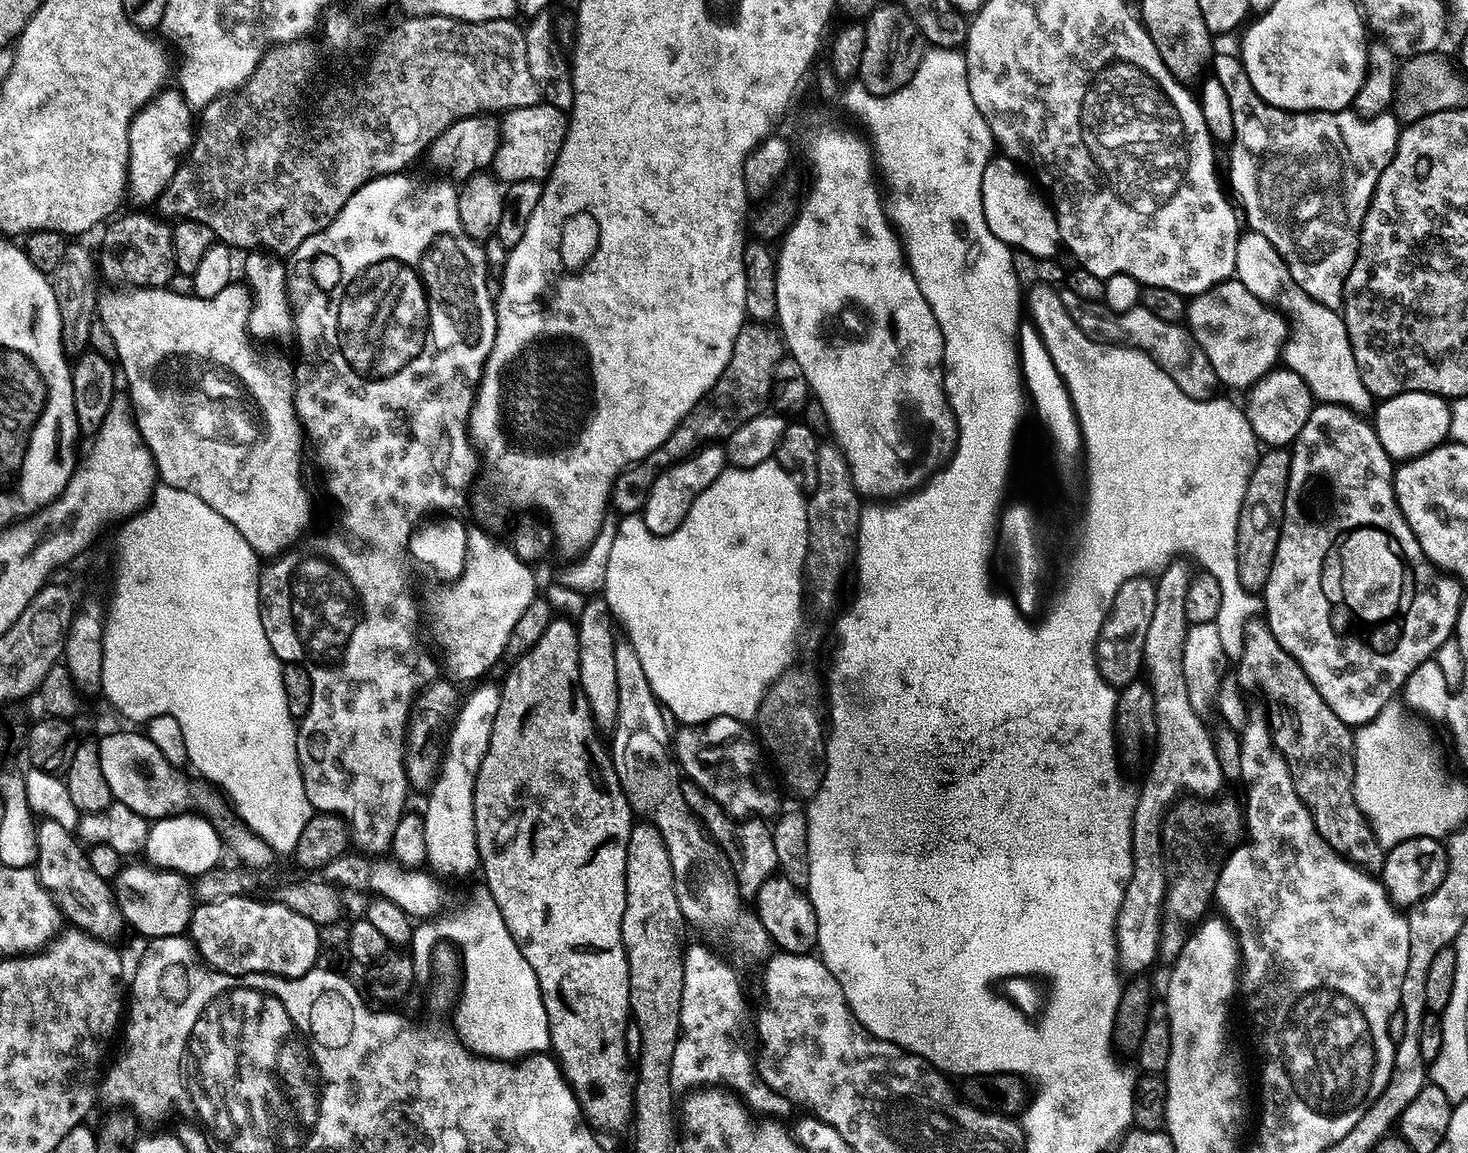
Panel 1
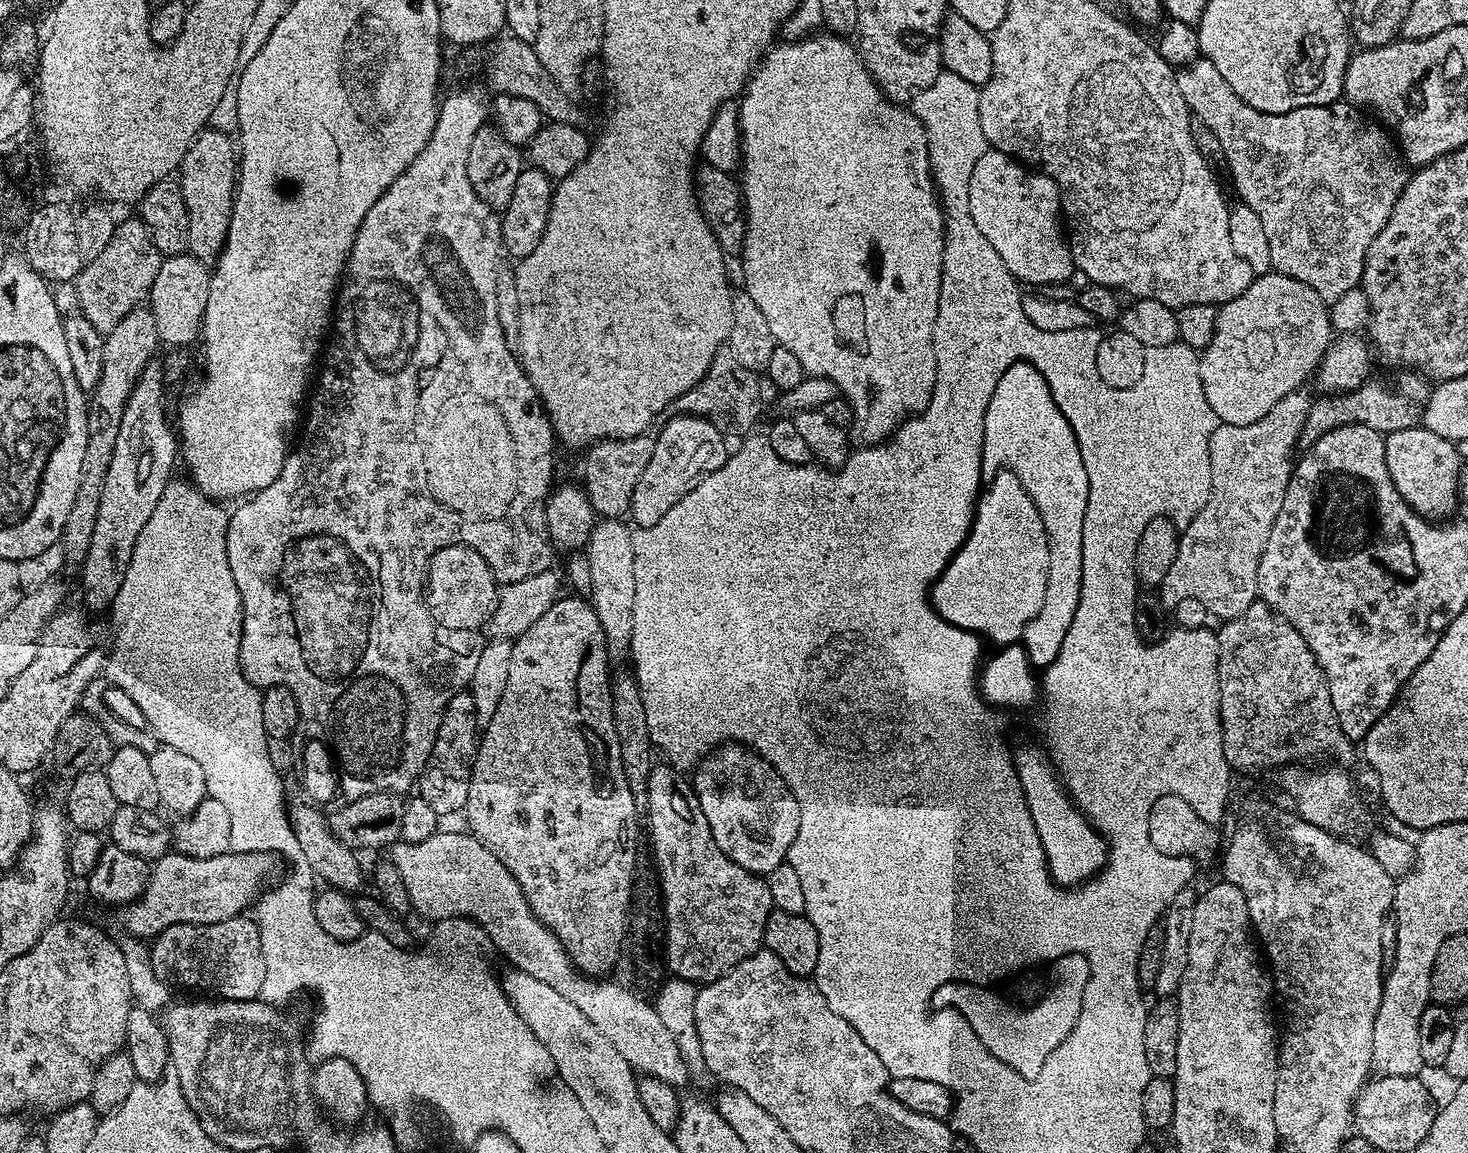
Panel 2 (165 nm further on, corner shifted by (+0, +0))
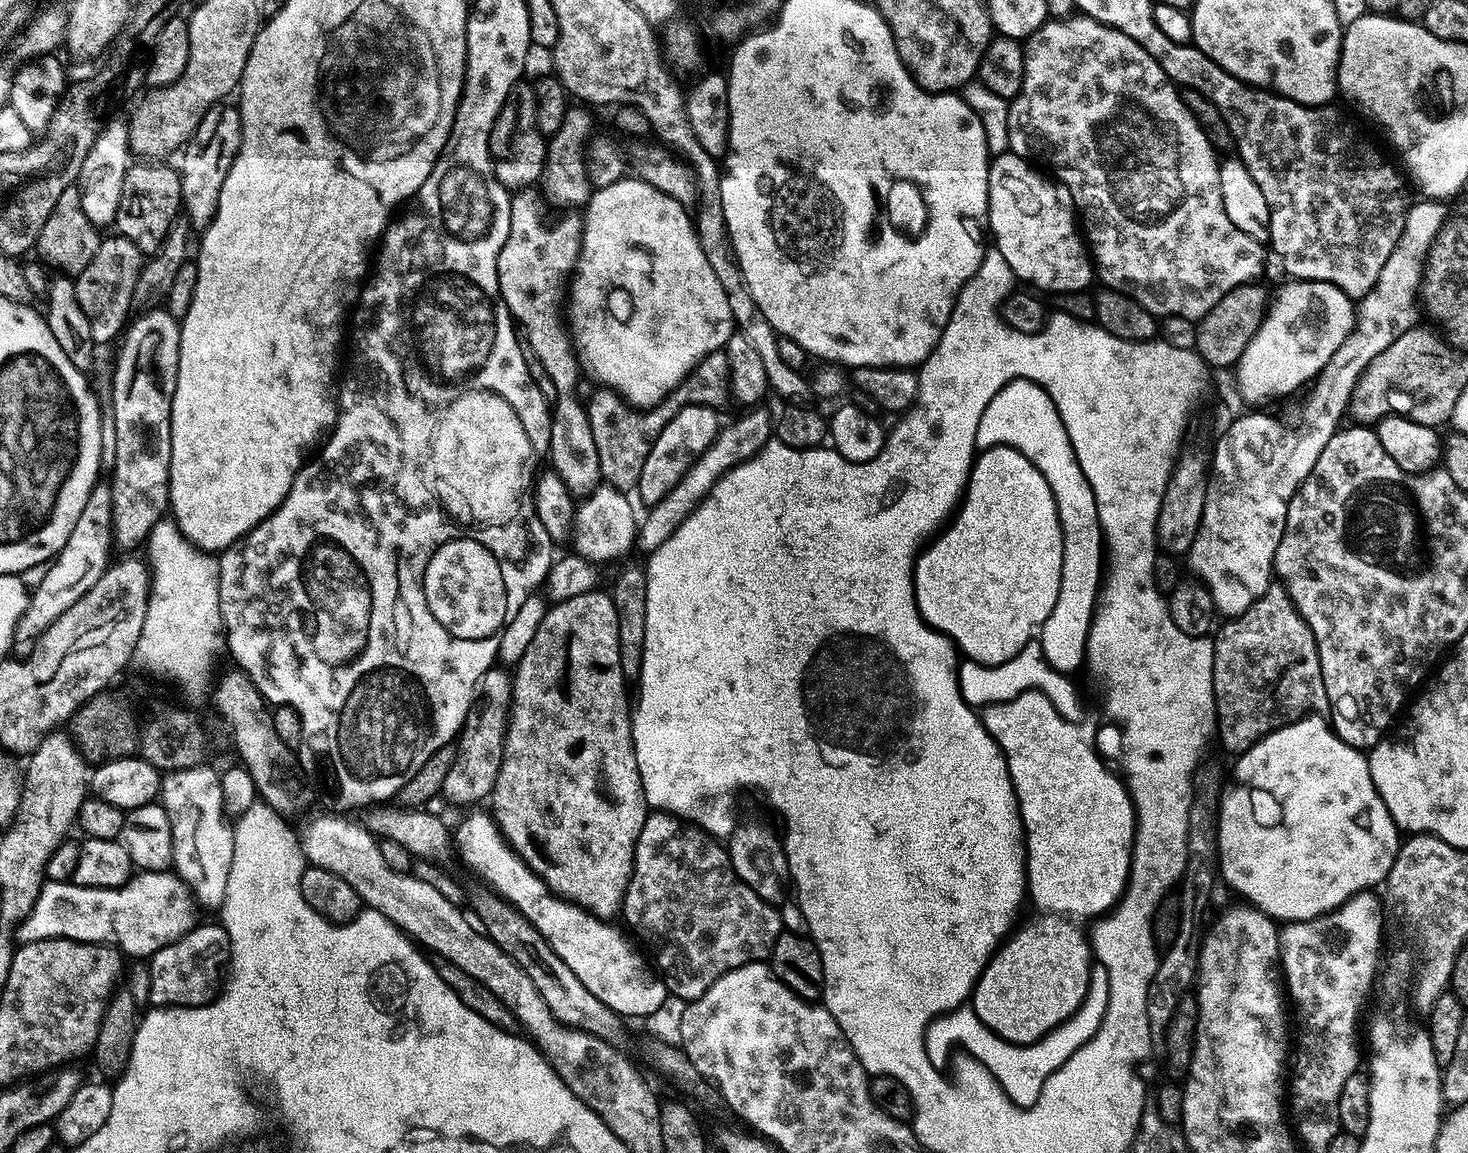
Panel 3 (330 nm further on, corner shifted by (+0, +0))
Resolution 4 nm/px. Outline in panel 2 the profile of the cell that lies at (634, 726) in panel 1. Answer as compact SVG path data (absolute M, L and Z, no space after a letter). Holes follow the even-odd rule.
M604 518L590 534L586 549L586 559L590 564L593 590L590 595L592 608L598 614L598 622L602 622L602 630L606 638L609 661L627 661L632 655L632 635L634 634L634 594L636 579L634 578L634 546L633 533L628 532L629 525L620 518Z

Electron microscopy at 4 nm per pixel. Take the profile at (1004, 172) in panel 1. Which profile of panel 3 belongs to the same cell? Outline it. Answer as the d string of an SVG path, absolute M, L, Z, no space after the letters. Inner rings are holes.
M1007 150L991 157L987 231L990 236L992 231L994 247L1010 262L1017 281L1025 280L1051 294L1085 291L1094 280L1094 261L1082 239L1070 190L1035 171L1039 172L1029 161Z

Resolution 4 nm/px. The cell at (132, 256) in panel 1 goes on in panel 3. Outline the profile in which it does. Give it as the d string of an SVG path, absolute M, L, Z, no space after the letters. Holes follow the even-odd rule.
M119 234L105 235L98 246L98 254L90 258L90 266L75 277L78 306L90 322L90 334L93 344L111 345L123 333L133 311L136 300L138 274L142 267L142 253L134 242ZM129 311L129 312L128 312Z

